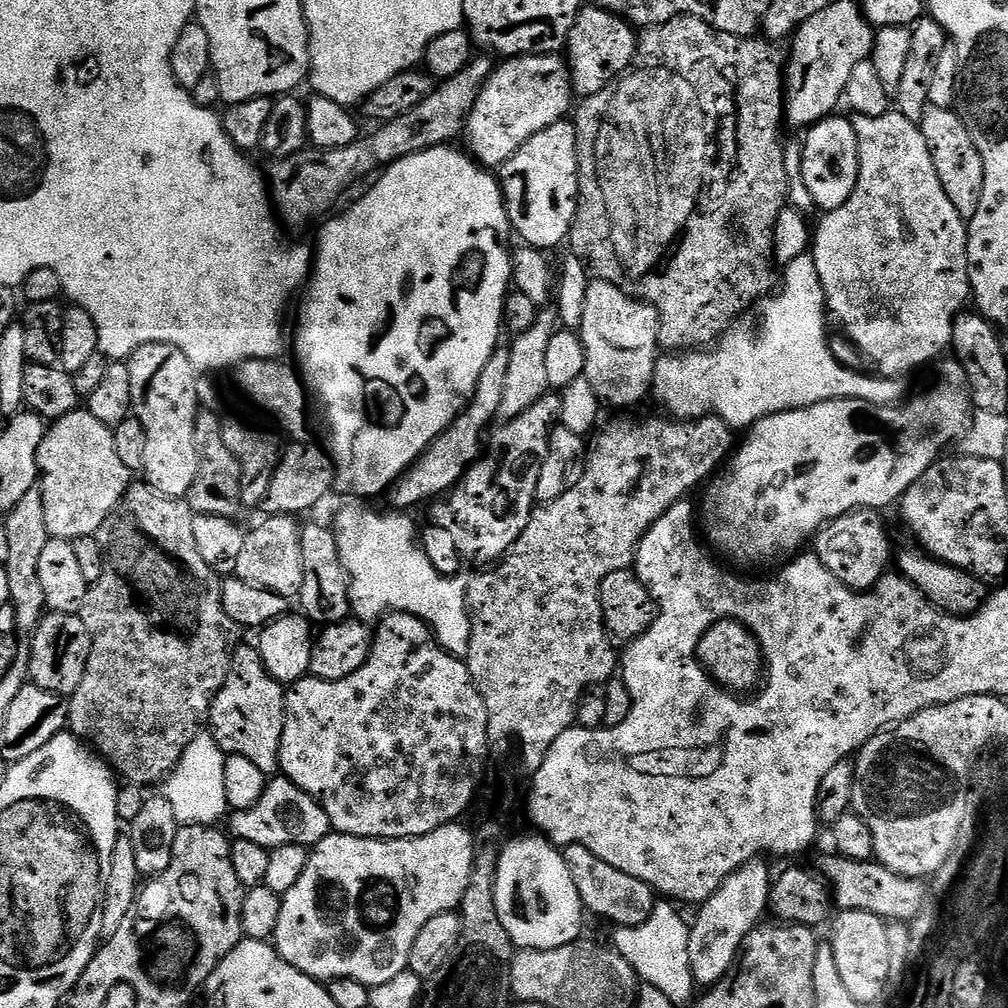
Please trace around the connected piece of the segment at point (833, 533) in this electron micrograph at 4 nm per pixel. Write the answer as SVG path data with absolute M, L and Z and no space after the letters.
M857 510L839 516L831 524L825 524L814 537L814 554L824 563L830 574L853 590L871 590L885 575L884 560L880 557L879 540L884 536L884 524L872 510Z

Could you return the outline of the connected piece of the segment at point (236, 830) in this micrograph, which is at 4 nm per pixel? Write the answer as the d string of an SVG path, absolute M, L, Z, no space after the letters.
M283 774L272 779L265 783L264 793L258 802L254 802L254 806L231 813L231 835L235 839L258 842L258 846L271 850L283 844L315 846L323 836L329 835L328 815L316 799L303 792L293 780Z

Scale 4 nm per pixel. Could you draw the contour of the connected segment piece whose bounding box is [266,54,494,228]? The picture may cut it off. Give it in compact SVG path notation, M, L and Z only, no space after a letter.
M477 55L458 74L443 81L418 106L400 116L381 123L377 132L368 137L358 138L345 148L330 148L327 150L305 150L296 152L293 156L276 158L266 168L266 180L270 185L270 199L278 213L279 219L285 225L293 224L300 228L311 220L319 218L323 212L333 211L332 203L355 182L359 176L379 173L381 170L409 156L412 152L421 151L427 147L438 148L452 142L456 135L465 131L468 116L472 113L474 102L492 74L494 60L491 55Z

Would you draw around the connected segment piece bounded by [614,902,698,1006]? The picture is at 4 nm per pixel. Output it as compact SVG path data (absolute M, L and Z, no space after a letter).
M668 902L657 903L646 922L636 928L617 927L615 951L626 958L628 967L647 987L656 988L673 1006L691 1005L698 992L698 985L692 976L690 964L690 924L684 921Z

